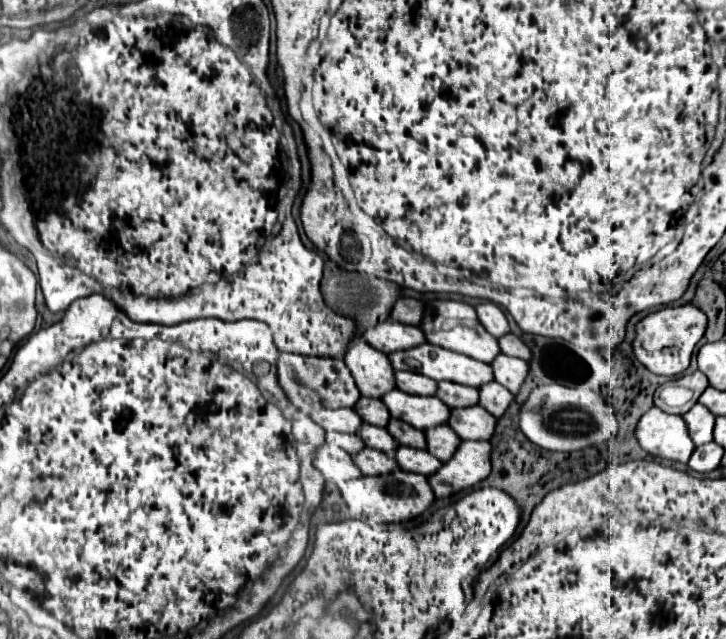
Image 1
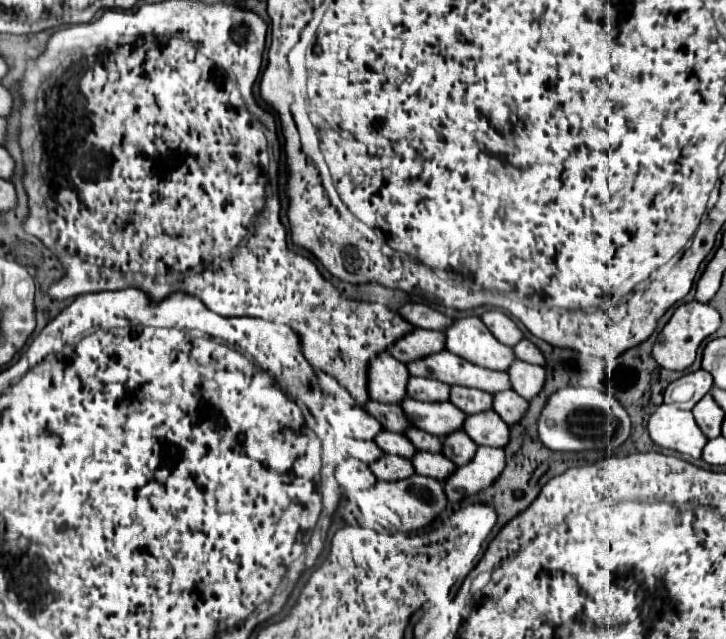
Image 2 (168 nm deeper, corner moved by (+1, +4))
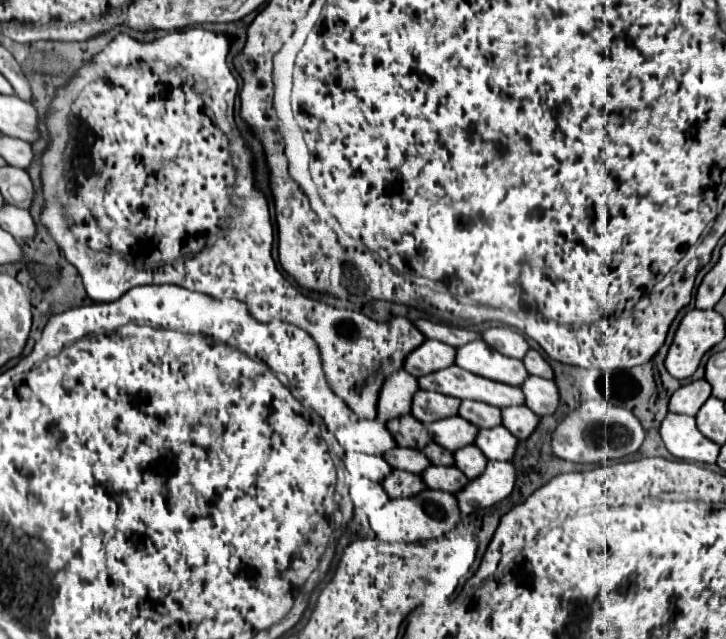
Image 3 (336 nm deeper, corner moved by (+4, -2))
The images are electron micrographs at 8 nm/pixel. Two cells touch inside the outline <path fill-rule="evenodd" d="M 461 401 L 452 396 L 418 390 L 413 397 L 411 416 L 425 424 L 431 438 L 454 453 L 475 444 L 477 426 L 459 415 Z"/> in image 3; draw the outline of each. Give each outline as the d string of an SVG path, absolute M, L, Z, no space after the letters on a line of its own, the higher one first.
M420 389L413 397L411 416L426 425L459 415L460 404L452 396Z
M450 416L437 422L426 424L428 433L436 444L454 453L460 448L475 444L477 426L457 416Z

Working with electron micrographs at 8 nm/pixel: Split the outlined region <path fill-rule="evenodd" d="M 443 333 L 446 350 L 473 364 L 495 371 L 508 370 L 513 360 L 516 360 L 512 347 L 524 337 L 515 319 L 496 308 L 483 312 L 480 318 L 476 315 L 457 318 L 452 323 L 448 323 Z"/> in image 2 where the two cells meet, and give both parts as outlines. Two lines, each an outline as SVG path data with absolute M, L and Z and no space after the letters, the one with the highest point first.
M490 308L480 317L484 326L487 326L491 334L504 345L515 347L515 344L524 337L515 319L504 313L503 310Z
M481 317L457 318L444 328L445 349L473 364L495 371L506 371L516 360L512 347L499 342Z

